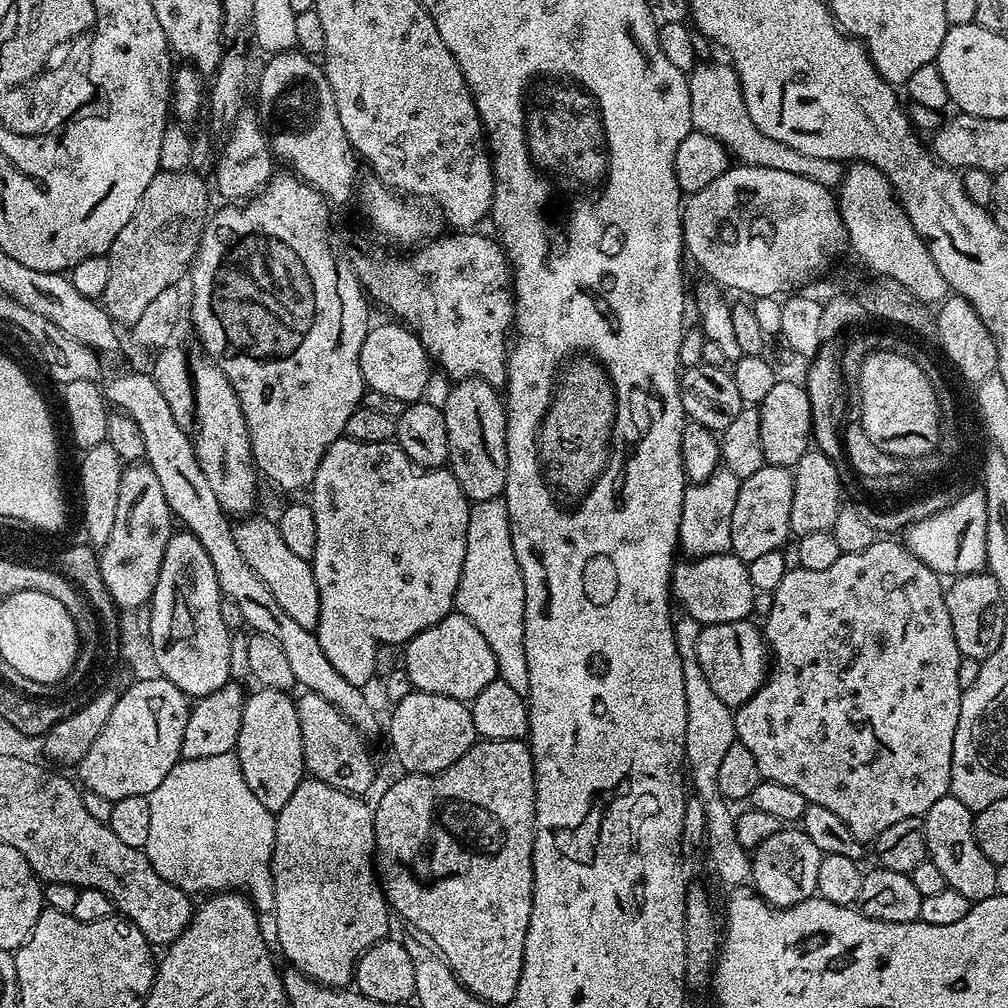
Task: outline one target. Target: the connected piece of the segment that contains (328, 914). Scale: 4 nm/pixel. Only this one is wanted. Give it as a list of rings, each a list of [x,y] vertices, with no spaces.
[[[306,778],[294,790],[294,798],[282,806],[282,810],[275,813],[276,833],[274,834],[274,850],[272,851],[272,886],[274,888],[274,906],[271,915],[276,916],[276,940],[280,943],[280,952],[288,959],[287,963],[296,968],[302,974],[309,976],[312,981],[325,988],[343,988],[351,985],[356,970],[356,960],[370,946],[374,946],[380,940],[389,935],[388,916],[390,909],[388,901],[384,898],[384,891],[380,888],[378,873],[374,867],[376,854],[376,835],[374,834],[373,809],[367,804],[367,799],[352,796],[348,792],[338,790],[321,780]]]

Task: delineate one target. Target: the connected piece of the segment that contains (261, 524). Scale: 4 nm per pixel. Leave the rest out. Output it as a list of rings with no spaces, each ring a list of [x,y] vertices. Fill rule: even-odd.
[[[249,515],[241,519],[234,527],[234,542],[238,542],[238,551],[246,563],[253,568],[254,574],[266,582],[270,594],[278,601],[278,606],[298,622],[298,626],[316,629],[320,617],[320,599],[318,598],[318,582],[314,582],[311,563],[298,558],[286,547],[282,534],[278,534],[275,519],[267,520],[264,516]]]

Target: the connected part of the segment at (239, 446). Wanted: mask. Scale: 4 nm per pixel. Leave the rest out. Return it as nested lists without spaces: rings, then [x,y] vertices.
[[[207,358],[193,359],[190,364],[192,393],[196,410],[194,413],[194,443],[198,466],[210,481],[215,497],[229,517],[244,518],[253,511],[256,504],[256,480],[258,469],[252,459],[252,443],[238,402],[234,386],[222,374],[222,370]]]

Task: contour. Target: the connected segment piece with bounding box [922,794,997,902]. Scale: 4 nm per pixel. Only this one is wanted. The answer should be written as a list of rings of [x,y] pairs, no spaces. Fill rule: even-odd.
[[[951,794],[938,798],[934,806],[922,817],[924,821],[924,837],[928,847],[927,859],[938,866],[942,878],[946,878],[948,887],[958,890],[962,898],[970,901],[985,900],[997,895],[996,891],[996,870],[997,865],[992,864],[976,842],[976,835],[972,832],[974,813],[958,798]]]

